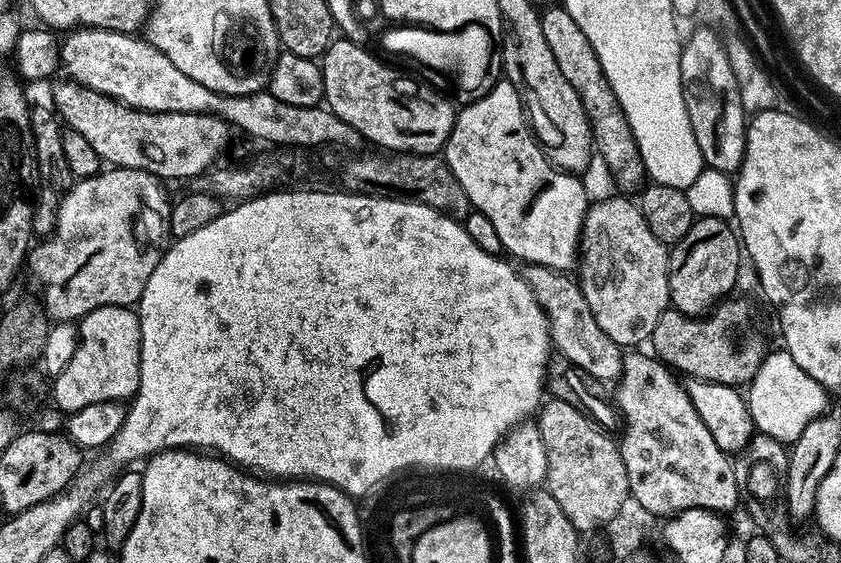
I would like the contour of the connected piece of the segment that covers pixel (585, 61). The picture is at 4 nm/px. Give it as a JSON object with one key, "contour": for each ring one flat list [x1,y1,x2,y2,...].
{"contour":[[556,6,553,12,545,11,540,21,542,22,542,35,550,45,550,51,554,53,554,59,558,62,558,70,562,70,566,82,574,86,586,110,595,155,608,167,608,172,612,175,613,182,620,187,617,189,621,193,632,194,632,191,635,193,645,183,644,159,646,156,638,146,634,130,630,128,630,122,624,113,624,107,618,102,602,70,602,62,598,62,598,54,594,54,594,46,590,46,590,38,582,34,582,26,578,26,578,22,570,18,570,14,563,6]]}

